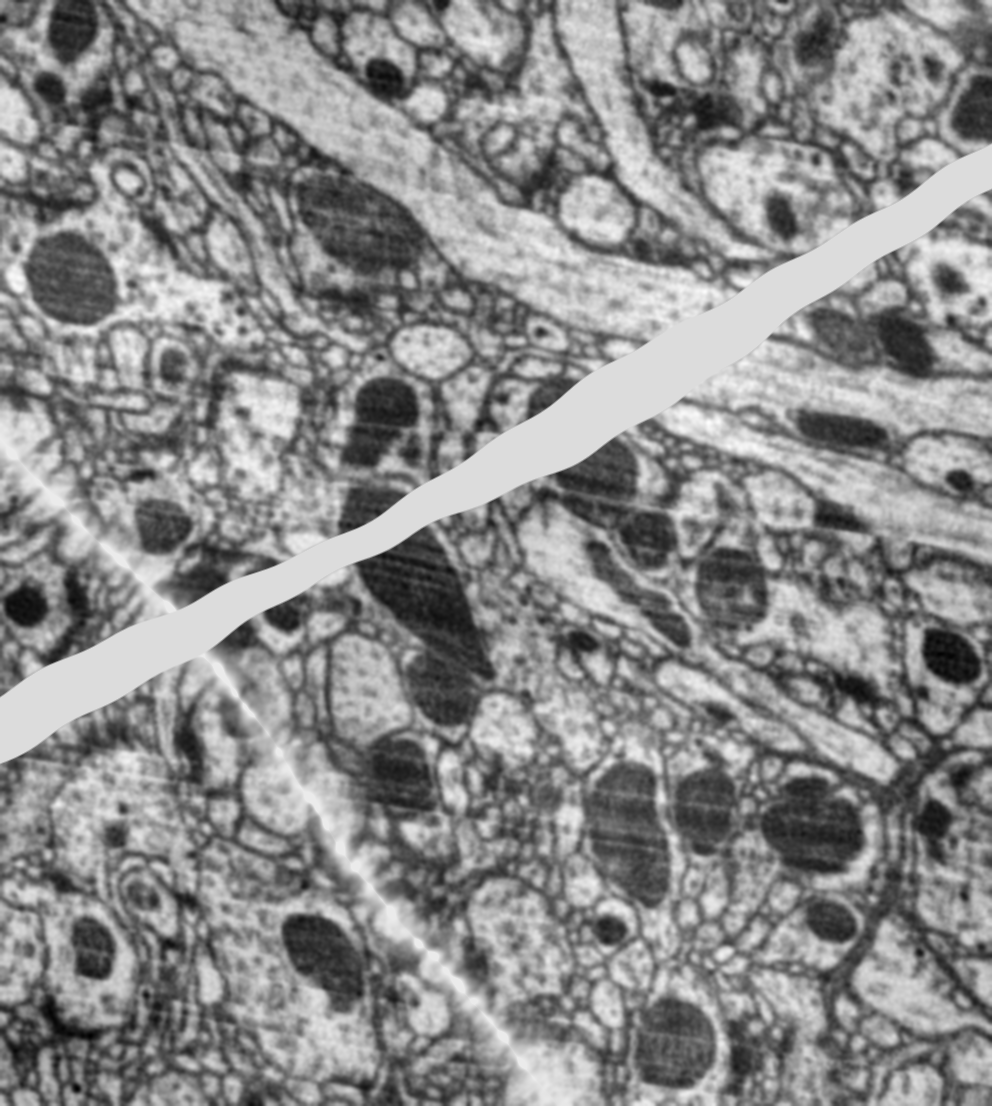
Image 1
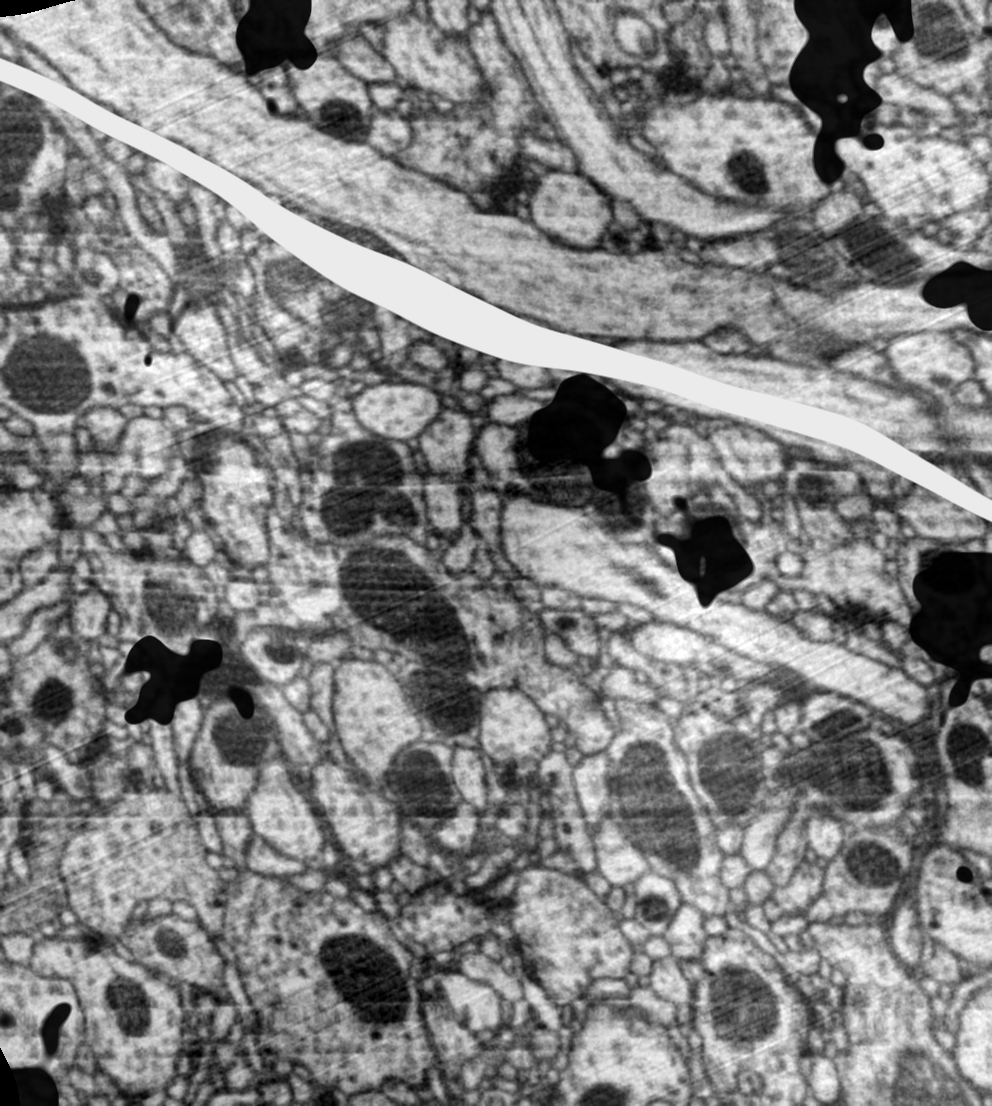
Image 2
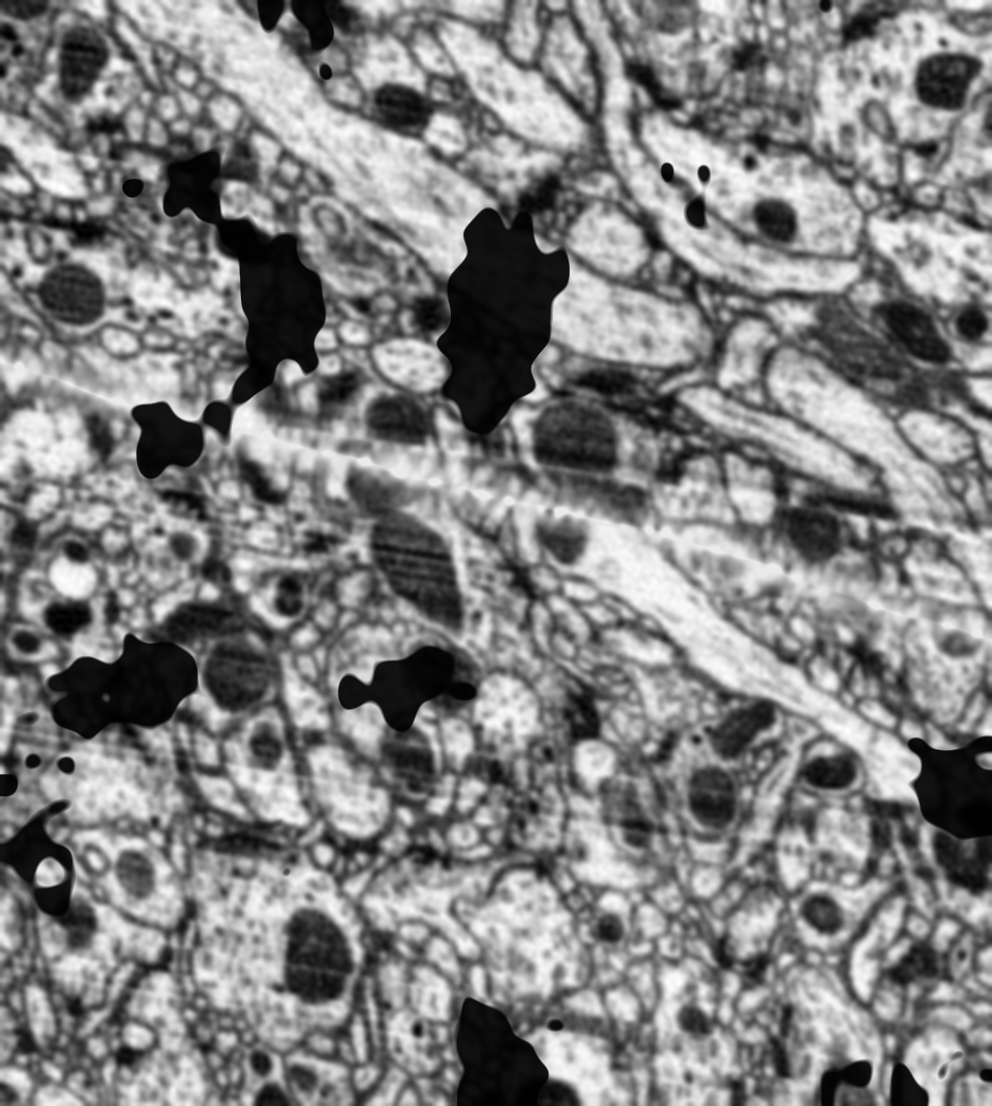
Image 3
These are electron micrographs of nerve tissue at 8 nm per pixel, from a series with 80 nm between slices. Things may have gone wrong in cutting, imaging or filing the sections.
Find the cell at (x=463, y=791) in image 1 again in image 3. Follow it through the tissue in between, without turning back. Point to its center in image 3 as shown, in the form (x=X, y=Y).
(x=460, y=743)

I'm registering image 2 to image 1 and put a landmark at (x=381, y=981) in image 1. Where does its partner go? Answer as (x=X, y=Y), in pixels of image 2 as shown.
(x=424, y=984)

